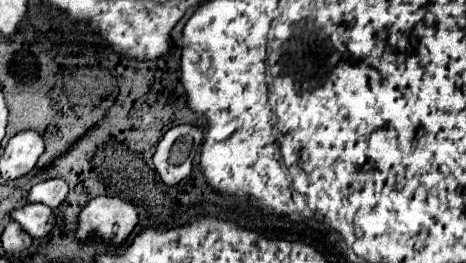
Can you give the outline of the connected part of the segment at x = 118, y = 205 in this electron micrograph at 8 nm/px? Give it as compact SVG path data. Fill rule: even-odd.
M98 196L94 200L88 202L88 206L82 210L80 214L80 226L78 226L78 232L76 236L80 240L88 238L88 236L98 236L98 238L104 238L108 240L112 234L118 234L118 246L124 242L124 238L134 230L138 222L138 208L134 202L126 202L118 196Z

